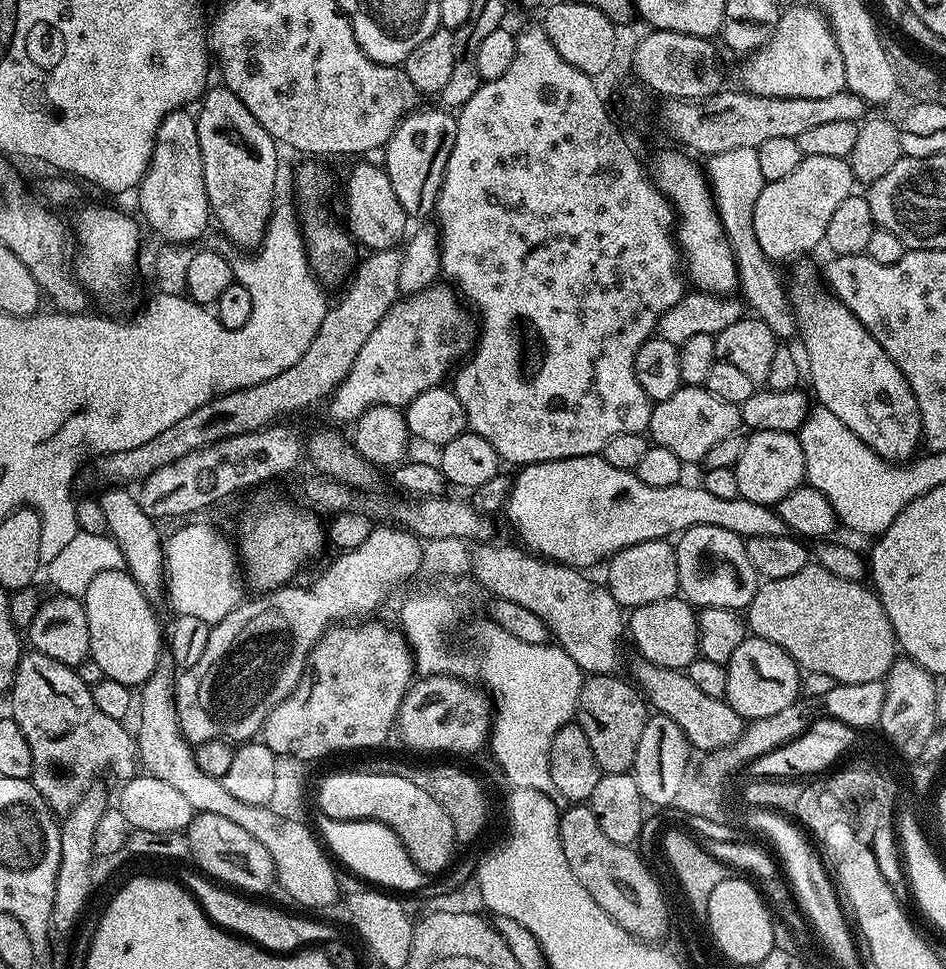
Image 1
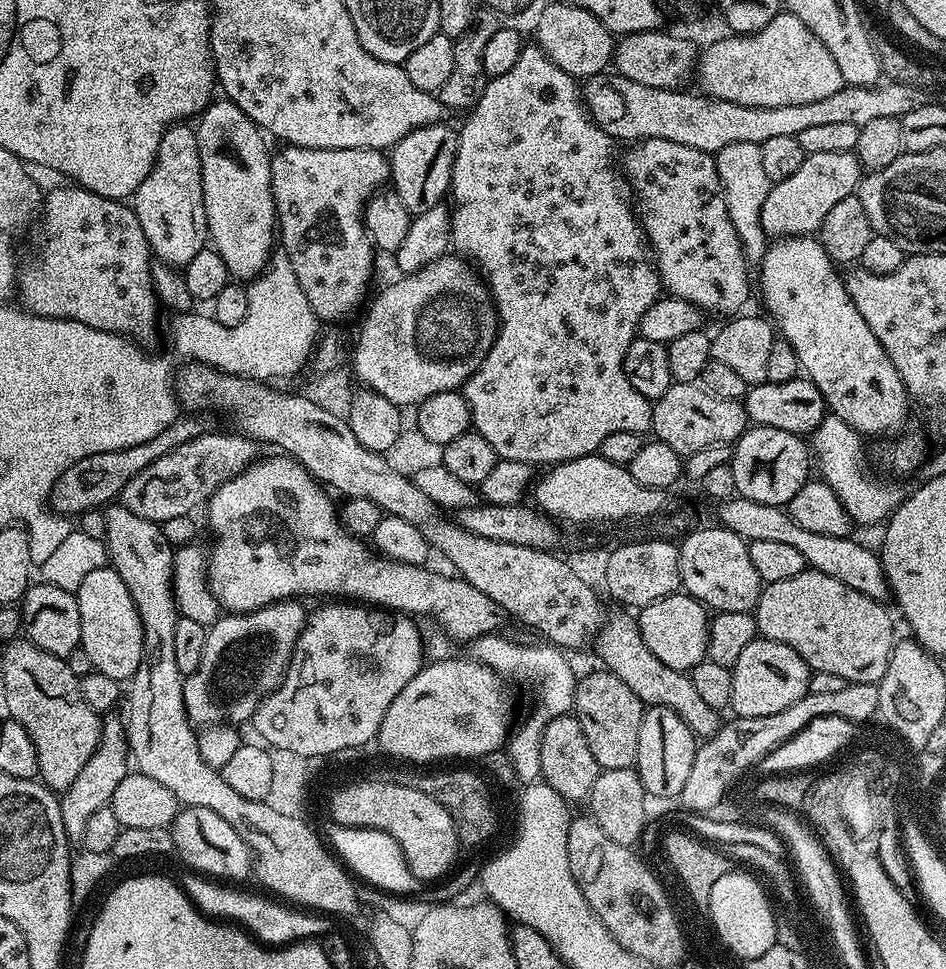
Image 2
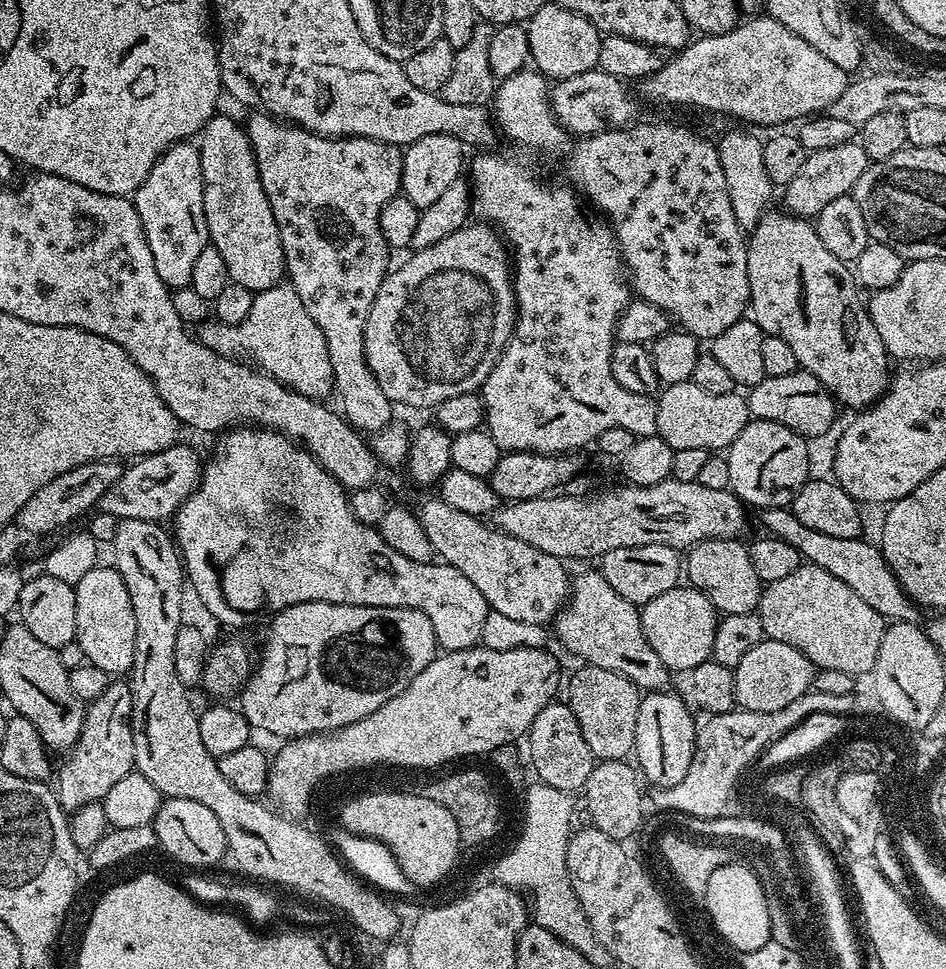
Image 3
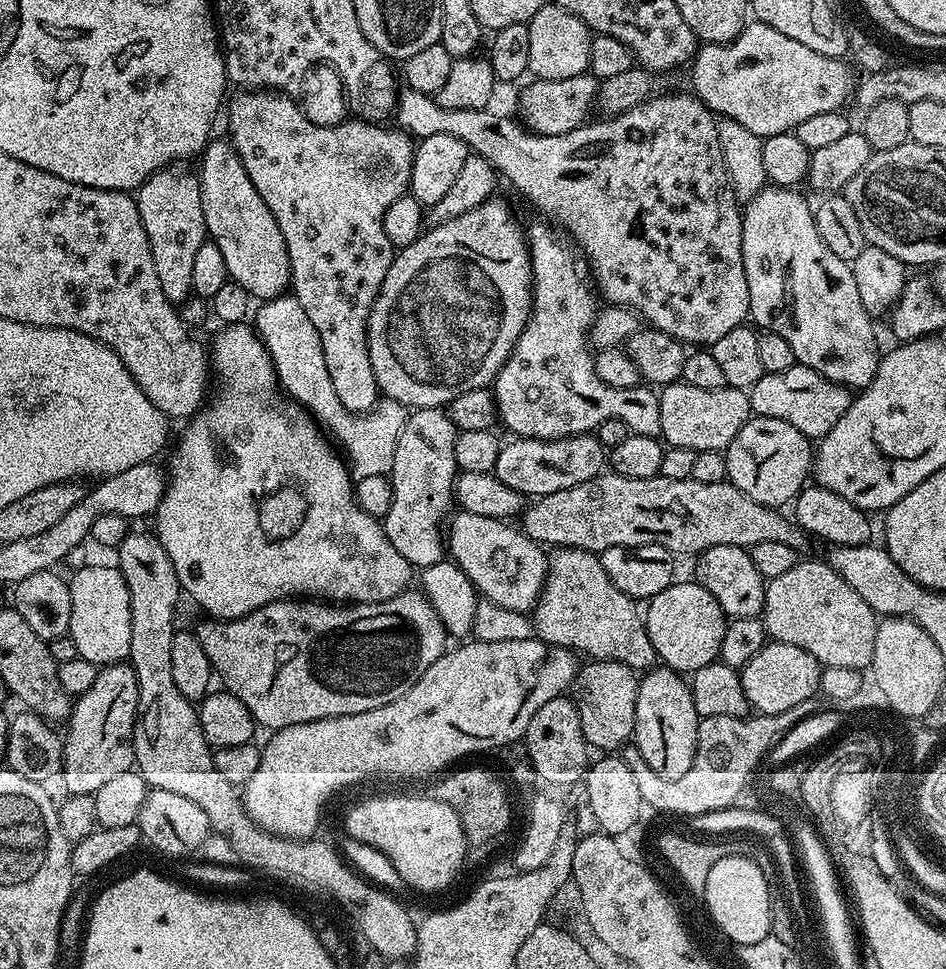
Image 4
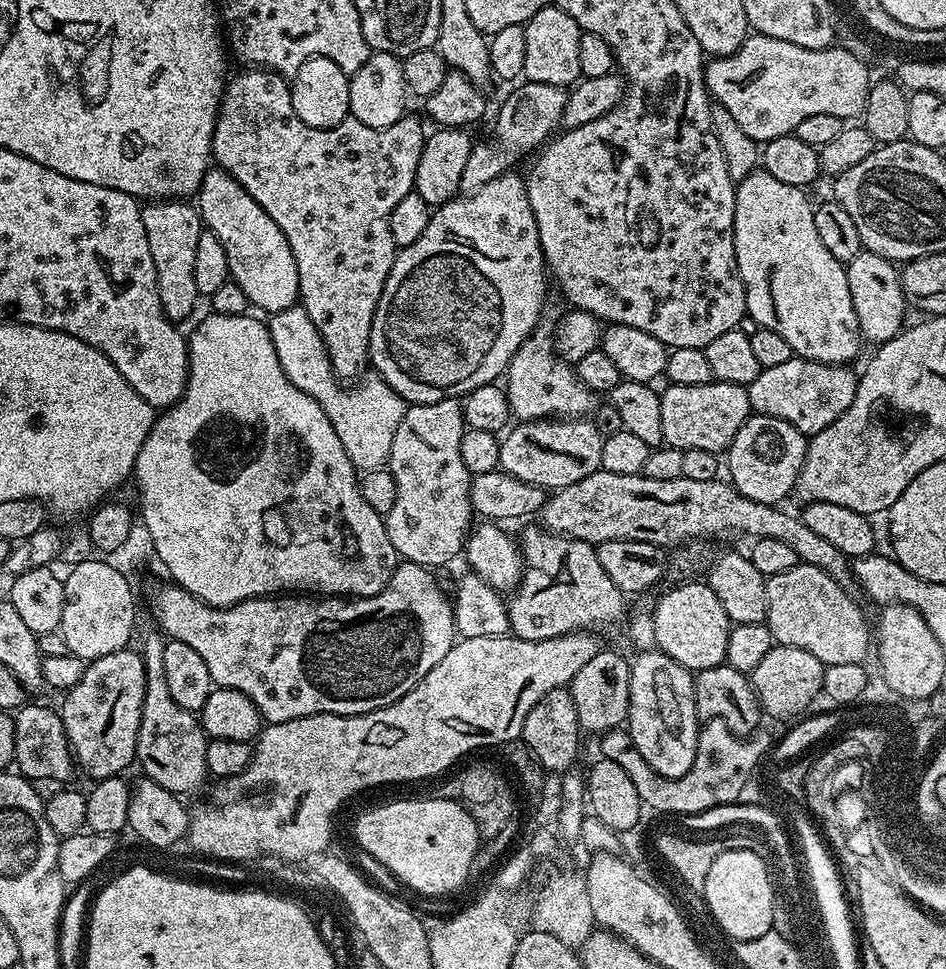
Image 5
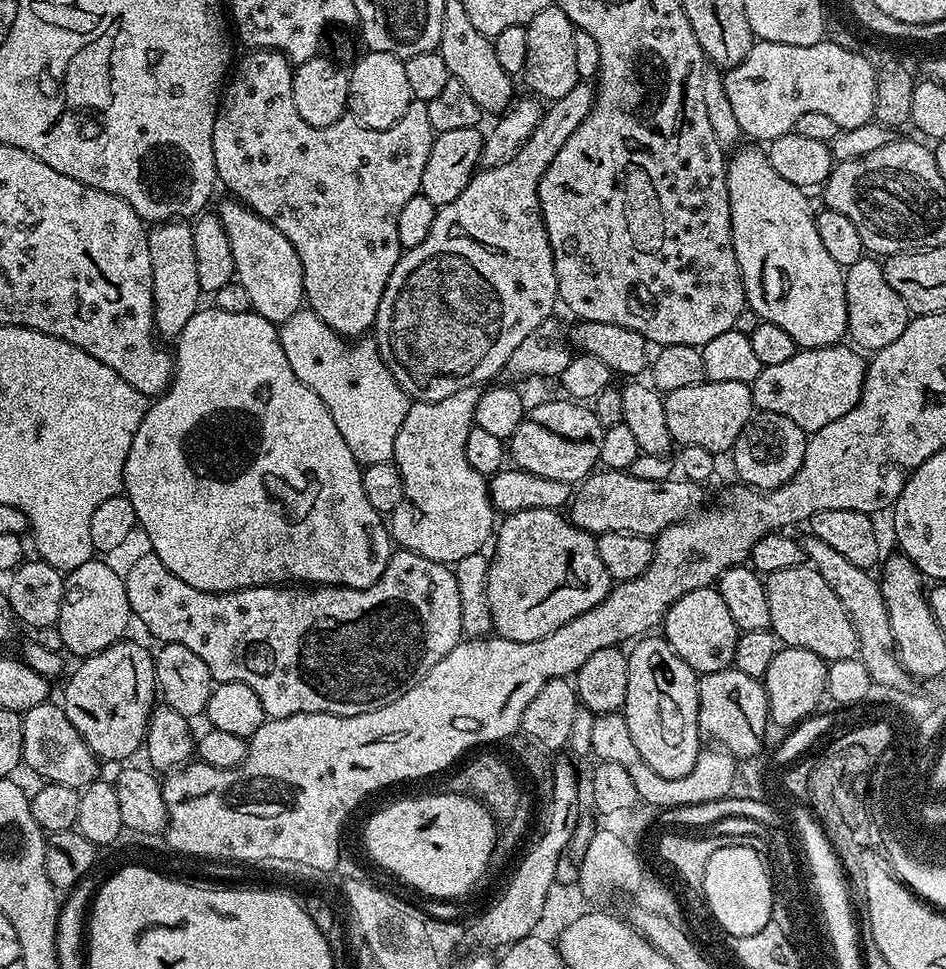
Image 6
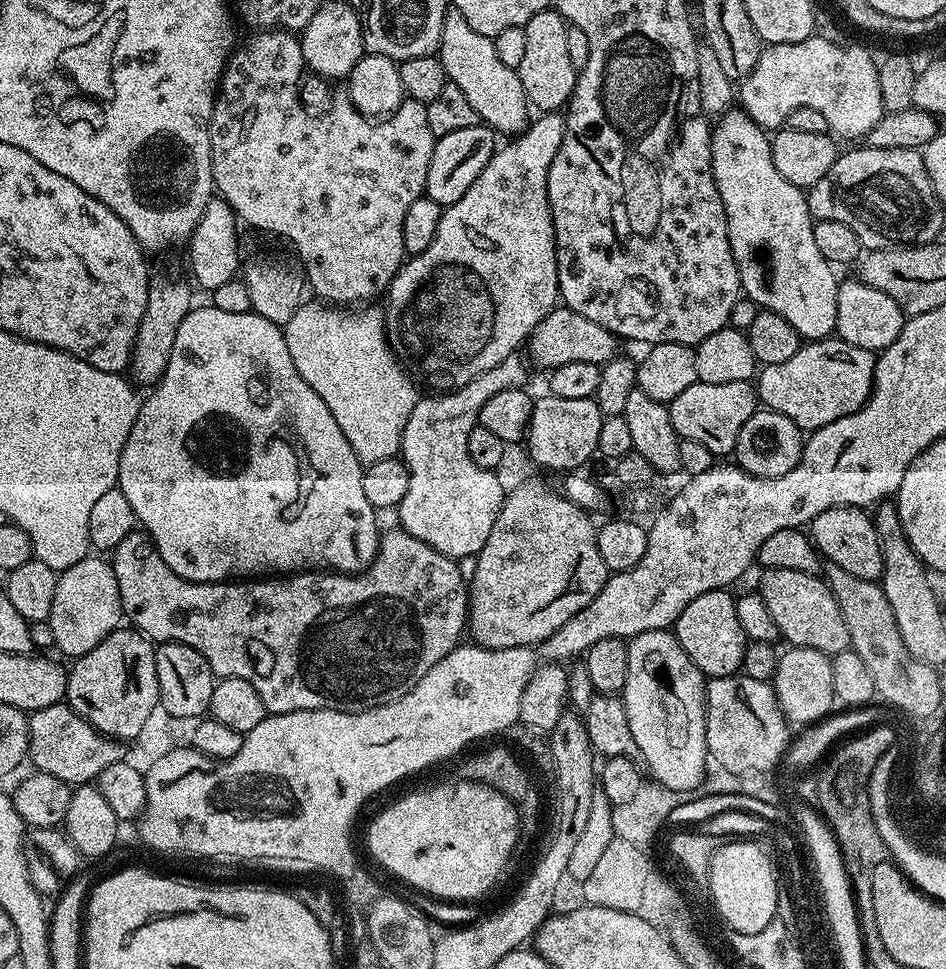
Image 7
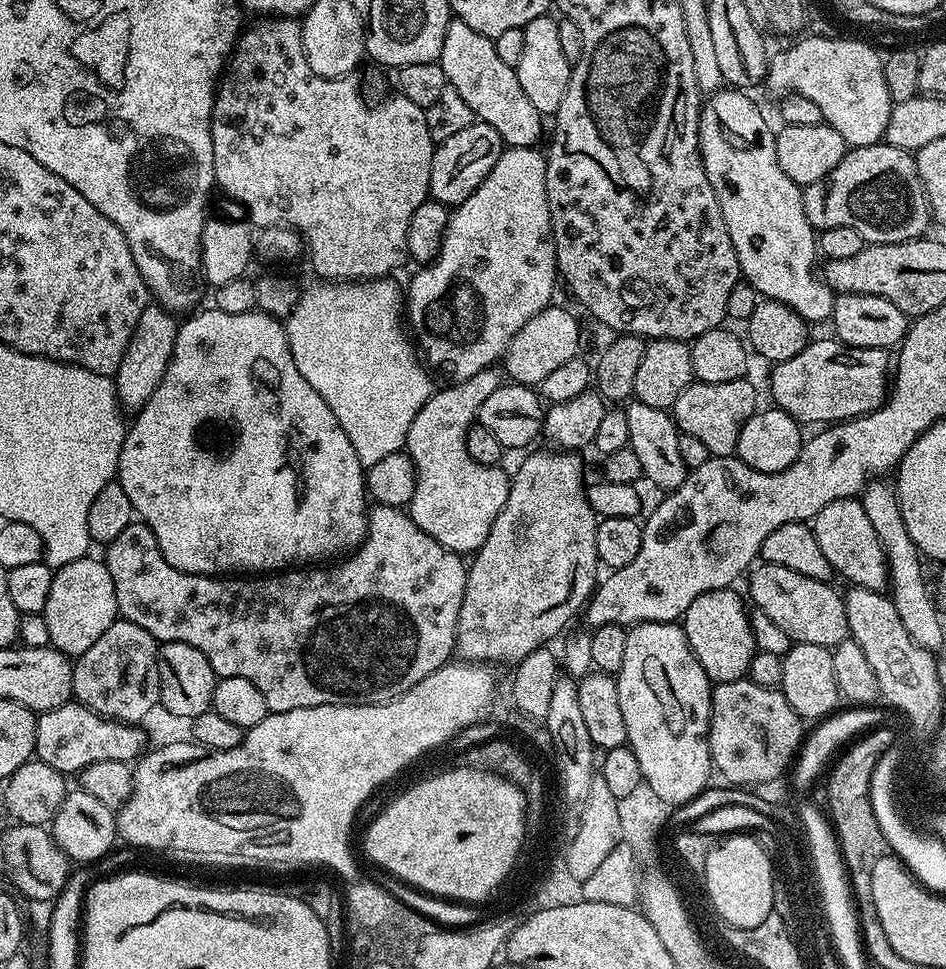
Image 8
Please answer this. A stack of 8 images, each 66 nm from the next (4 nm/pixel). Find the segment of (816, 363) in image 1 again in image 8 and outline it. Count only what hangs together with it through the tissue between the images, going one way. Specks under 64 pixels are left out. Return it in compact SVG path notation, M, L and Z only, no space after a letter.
M721 90L718 92L713 92L711 95L707 97L703 101L702 107L700 109L700 153L702 154L702 162L706 166L706 178L710 178L710 186L714 186L714 194L718 198L718 202L722 206L722 218L726 218L726 230L730 230L730 242L734 242L734 250L736 251L736 257L738 258L738 266L740 267L741 277L746 281L748 280L748 284L753 288L754 291L760 292L759 294L765 300L777 300L778 302L782 302L786 306L790 306L790 310L794 310L800 317L809 322L815 322L815 320L824 320L827 321L832 314L832 306L834 303L834 293L831 288L828 287L827 284L824 283L821 273L818 271L818 264L816 268L816 260L818 261L818 236L817 233L810 226L810 222L806 218L806 210L804 209L804 194L801 188L801 185L796 184L790 178L786 178L786 170L782 170L782 166L778 166L778 162L776 161L776 132L774 128L771 128L768 125L768 120L766 117L760 113L760 108L755 104L754 101L751 100L751 95L745 94L740 90Z

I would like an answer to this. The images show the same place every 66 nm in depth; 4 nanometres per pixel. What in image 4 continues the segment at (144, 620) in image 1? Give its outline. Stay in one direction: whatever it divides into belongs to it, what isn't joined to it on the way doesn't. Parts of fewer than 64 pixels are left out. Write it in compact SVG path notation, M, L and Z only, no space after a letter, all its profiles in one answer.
M88 562L71 574L73 576L70 576L68 585L70 626L67 635L74 638L74 646L78 646L78 654L97 666L127 661L131 654L130 590L119 567L107 568L104 564Z

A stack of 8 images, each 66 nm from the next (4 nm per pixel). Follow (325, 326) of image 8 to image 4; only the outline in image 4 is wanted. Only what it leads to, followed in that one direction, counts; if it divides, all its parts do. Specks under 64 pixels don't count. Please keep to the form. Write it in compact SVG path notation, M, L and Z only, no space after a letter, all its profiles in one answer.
M285 294L263 301L255 309L254 320L255 316L256 333L264 341L272 365L276 368L279 387L295 403L307 409L329 433L336 434L345 448L343 451L346 454L348 451L352 458L350 468L357 477L388 476L394 466L394 450L398 447L402 426L406 426L408 421L409 409L397 400L384 398L367 414L346 410L346 406L338 402L338 394L334 394L334 382L330 382L330 374L326 374L326 358L322 358L318 330L314 330L314 322L306 318L306 310L302 310L295 296Z

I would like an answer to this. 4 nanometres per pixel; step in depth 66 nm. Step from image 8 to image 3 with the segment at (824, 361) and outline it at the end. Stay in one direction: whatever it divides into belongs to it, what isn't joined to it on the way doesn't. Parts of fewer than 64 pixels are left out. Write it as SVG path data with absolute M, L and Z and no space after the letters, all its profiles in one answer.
M803 370L794 374L782 374L782 378L765 376L762 382L747 389L746 399L749 413L755 419L778 422L805 438L826 435L836 420L836 408L838 409L836 397L826 390L822 382L818 382L818 378L814 378L814 374Z

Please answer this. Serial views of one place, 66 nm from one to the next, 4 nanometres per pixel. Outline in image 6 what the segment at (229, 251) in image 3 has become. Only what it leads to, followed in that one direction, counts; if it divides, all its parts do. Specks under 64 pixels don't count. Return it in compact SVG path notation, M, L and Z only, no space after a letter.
M228 198L218 209L218 215L222 230L226 230L226 238L230 238L230 254L234 254L236 271L235 283L241 284L246 294L250 294L253 312L274 325L284 324L295 312L301 311L305 303L302 262L294 246L290 246L286 234L270 226L270 222L235 199Z

